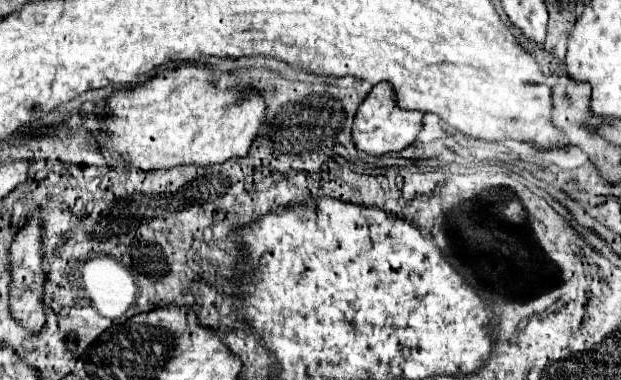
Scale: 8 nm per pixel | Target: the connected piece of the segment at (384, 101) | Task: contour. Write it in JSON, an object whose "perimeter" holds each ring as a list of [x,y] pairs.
{"perimeter":[[[376,84],[356,112],[352,136],[354,136],[356,148],[370,156],[400,152],[400,150],[408,148],[410,144],[414,144],[416,136],[422,130],[422,120],[424,120],[422,112],[406,110],[396,104],[396,92],[392,92],[390,84]]]}

